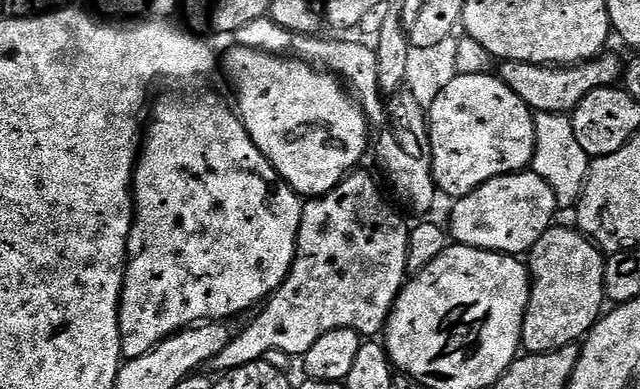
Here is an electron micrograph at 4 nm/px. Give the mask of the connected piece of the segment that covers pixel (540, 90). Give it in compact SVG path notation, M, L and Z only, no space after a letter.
M609 54L586 58L569 66L553 66L554 68L546 68L550 66L542 62L521 60L508 60L497 66L498 79L503 80L535 113L555 114L573 113L574 107L592 90L615 87L621 81L624 71L623 61L621 59L618 61L616 57Z

